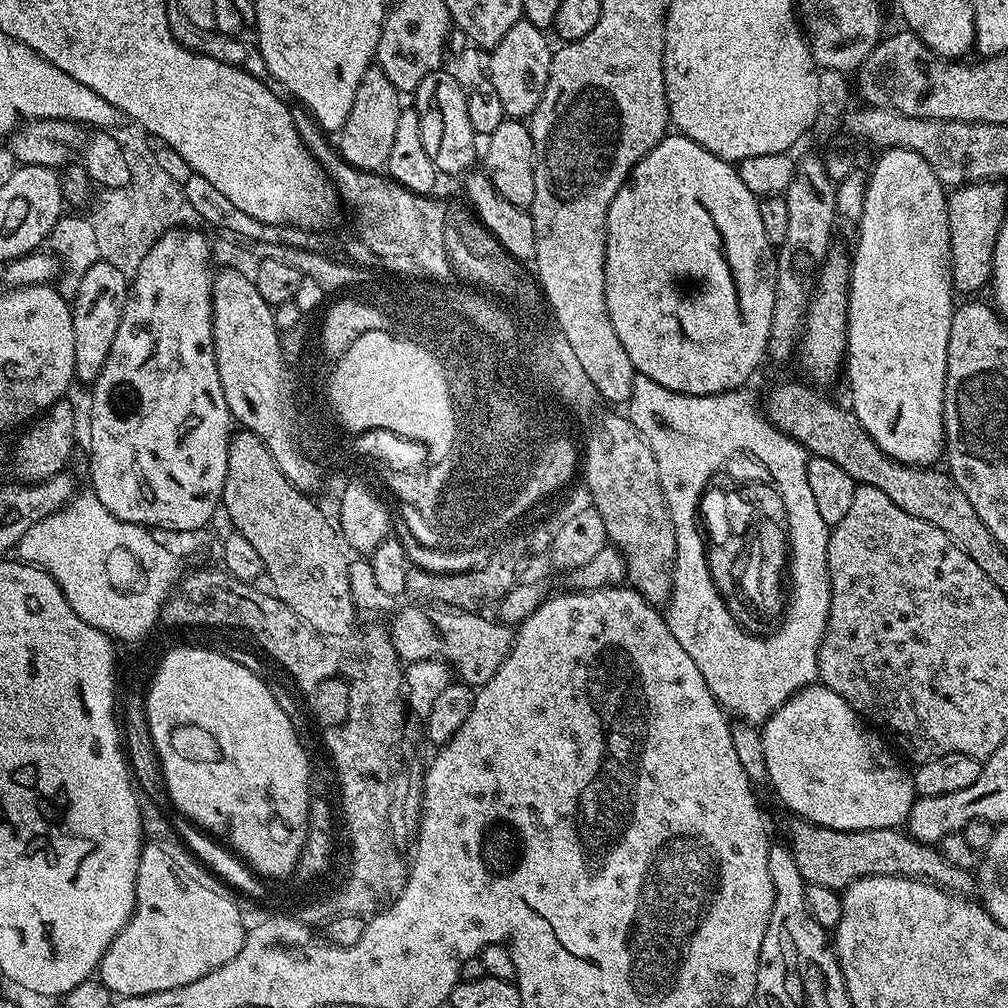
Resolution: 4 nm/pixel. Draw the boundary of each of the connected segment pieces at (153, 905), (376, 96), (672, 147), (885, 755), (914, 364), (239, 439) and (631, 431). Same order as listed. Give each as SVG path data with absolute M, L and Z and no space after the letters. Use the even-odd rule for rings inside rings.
M145 843L138 862L136 879L136 905L126 926L114 938L112 945L100 960L98 979L111 992L113 997L145 996L162 990L174 990L194 982L218 966L226 966L230 958L242 950L246 923L240 908L223 891L204 892L200 888L187 888L181 880L172 876L172 868L164 857L164 848L156 843Z
M370 67L362 74L362 82L358 82L358 94L354 94L354 106L350 106L350 114L343 128L338 133L340 139L339 159L358 170L379 173L387 165L390 150L393 148L394 134L402 109L402 94L382 74L378 67Z
M679 134L665 136L642 162L634 166L630 179L614 194L608 207L608 237L606 238L606 258L604 277L606 278L606 306L614 334L622 342L622 350L630 354L632 367L639 375L658 382L675 392L687 396L717 396L720 392L735 392L756 372L756 367L768 356L768 339L774 314L774 294L776 293L776 258L774 247L767 241L765 227L762 226L759 206L761 201L742 183L739 171L729 161L710 154L698 142Z
M819 682L809 684L807 688L796 692L790 697L774 715L762 726L760 737L762 738L762 750L766 750L766 770L768 771L767 783L772 784L776 796L801 820L807 820L810 824L821 824L834 830L866 830L867 828L900 828L907 821L912 804L918 798L916 786L910 772L907 772L894 757L888 753L888 748L875 736L877 733L859 716L851 706L844 701L834 690L830 690L825 684Z
M890 148L879 153L876 165L868 173L865 205L858 231L855 233L856 253L851 253L852 277L848 283L848 351L846 353L846 372L848 368L848 388L852 391L850 411L862 422L862 430L870 434L878 446L890 458L915 468L931 468L946 452L944 438L944 387L946 386L946 346L950 342L950 322L954 311L952 296L952 251L950 250L950 226L948 225L948 196L945 185L930 170L926 158L914 154L914 150Z
M240 430L229 439L222 512L228 515L231 527L240 532L242 538L249 540L256 553L262 557L264 576L272 583L270 588L276 597L286 606L290 606L290 610L294 610L294 614L298 614L298 618L313 632L321 632L324 637L336 638L346 635L351 630L358 615L350 590L350 556L337 525L328 521L327 514L311 500L312 498L284 477L282 470L278 470L278 462L274 462L270 450L253 432Z
M608 410L604 417L587 433L588 449L582 452L582 474L588 483L588 492L592 495L591 507L602 514L602 522L606 522L606 534L609 541L620 549L628 567L627 583L635 588L646 602L657 606L668 603L668 595L672 593L672 571L676 557L676 539L674 538L674 522L670 522L670 510L666 506L666 498L662 494L662 486L658 482L658 462L654 462L654 450L642 438L642 434L634 427L627 415L616 410Z

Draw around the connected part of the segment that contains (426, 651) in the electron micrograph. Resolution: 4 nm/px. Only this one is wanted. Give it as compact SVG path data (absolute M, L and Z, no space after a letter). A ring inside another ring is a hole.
M435 602L415 603L409 608L400 608L391 617L392 648L401 661L435 658L449 665L461 684L479 686L490 682L498 666L502 666L502 662L506 662L510 654L514 639L513 629L495 619L487 620L479 611L464 612L461 608Z

